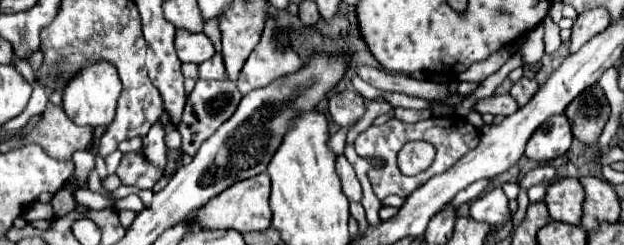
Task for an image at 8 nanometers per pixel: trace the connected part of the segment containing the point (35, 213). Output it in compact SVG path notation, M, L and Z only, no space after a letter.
M36 203L36 205L30 206L21 217L23 217L27 222L41 219L51 220L53 218L53 208L50 203Z

